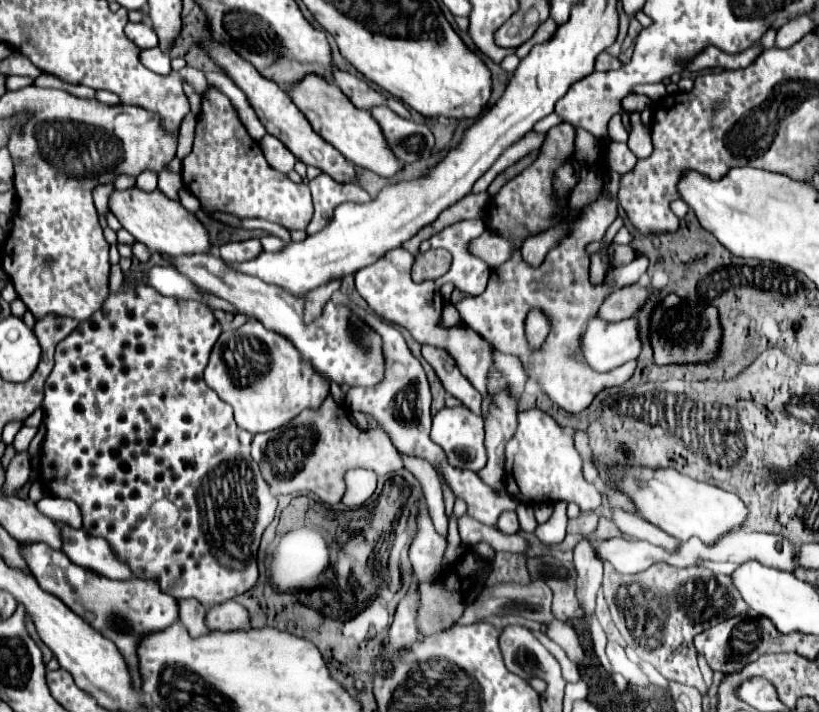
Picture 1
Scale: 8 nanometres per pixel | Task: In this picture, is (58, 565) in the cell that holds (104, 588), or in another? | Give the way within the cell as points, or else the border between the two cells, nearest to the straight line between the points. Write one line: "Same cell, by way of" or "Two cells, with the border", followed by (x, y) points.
Same cell, by way of (71, 597)

